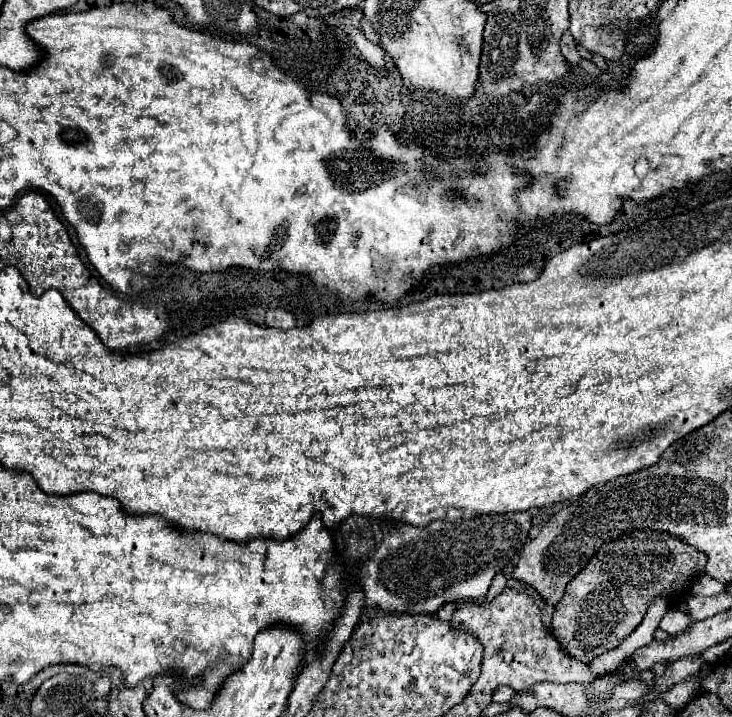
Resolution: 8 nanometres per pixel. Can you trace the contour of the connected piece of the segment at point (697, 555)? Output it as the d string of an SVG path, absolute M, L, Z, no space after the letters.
M633 530L615 542L605 542L589 564L567 584L565 596L555 606L553 614L553 634L559 640L565 654L575 658L575 654L603 654L611 648L617 648L641 622L647 614L647 608L655 598L665 598L669 608L677 608L691 594L691 582L705 572L707 556L671 534L657 530Z

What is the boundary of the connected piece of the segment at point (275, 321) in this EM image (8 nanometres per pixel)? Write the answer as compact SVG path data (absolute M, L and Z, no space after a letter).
M267 310L267 326L273 328L293 328L295 326L295 316L287 310Z

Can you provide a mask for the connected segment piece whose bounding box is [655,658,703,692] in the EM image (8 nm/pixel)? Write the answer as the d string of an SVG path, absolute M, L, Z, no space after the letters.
M683 658L683 660L675 660L667 666L667 674L663 678L655 678L655 686L659 692L667 692L673 684L693 676L699 672L699 668L703 666L703 658Z

